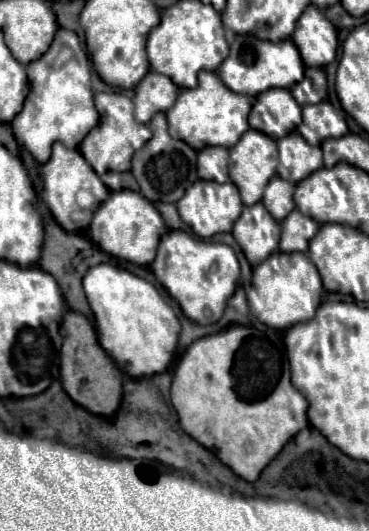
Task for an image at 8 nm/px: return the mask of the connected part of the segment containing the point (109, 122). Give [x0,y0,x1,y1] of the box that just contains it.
[80,93,152,175]

